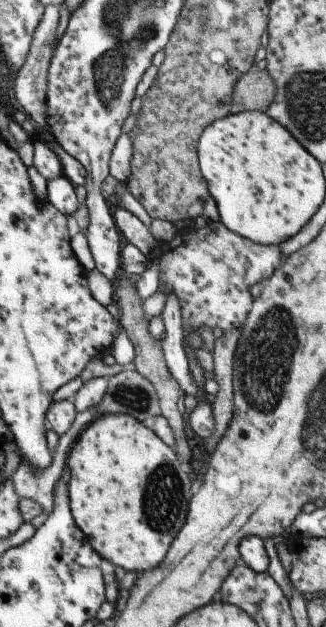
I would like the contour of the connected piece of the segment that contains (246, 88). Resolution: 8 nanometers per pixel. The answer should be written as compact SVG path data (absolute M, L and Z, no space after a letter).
M253 68L243 74L233 86L229 114L242 111L265 113L274 98L274 85L266 70Z

